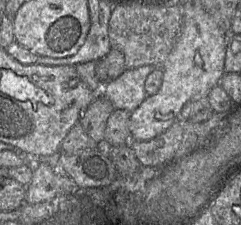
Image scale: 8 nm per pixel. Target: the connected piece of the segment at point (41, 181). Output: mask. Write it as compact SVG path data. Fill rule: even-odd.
M48 162L34 164L32 179L26 187L25 202L36 204L54 199L56 197L54 176L55 168Z

